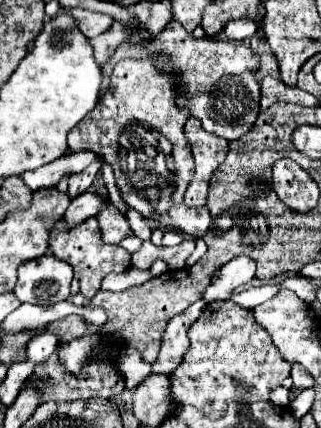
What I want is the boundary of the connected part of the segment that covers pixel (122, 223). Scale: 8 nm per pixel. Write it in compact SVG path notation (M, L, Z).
M105 206L97 214L99 224L101 224L101 234L107 244L119 244L121 240L133 236L133 230L129 226L129 220L115 208L115 206Z

